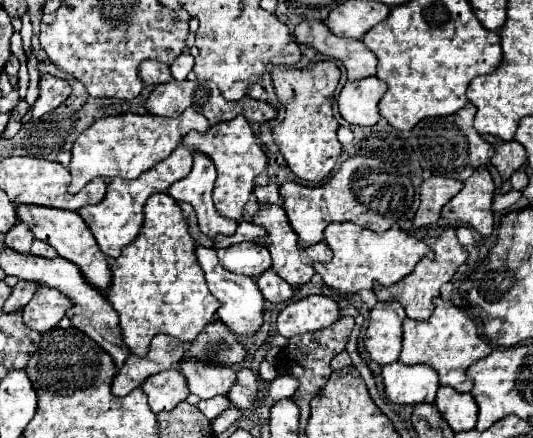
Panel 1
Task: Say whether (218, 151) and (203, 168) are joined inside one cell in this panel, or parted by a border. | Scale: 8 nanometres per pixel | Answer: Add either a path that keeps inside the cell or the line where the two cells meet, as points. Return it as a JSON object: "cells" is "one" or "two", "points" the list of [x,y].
{"cells":"two","points":[[194,154],[198,153],[209,156],[216,167],[217,178],[213,189],[213,201],[218,214],[236,220],[239,223]]}

